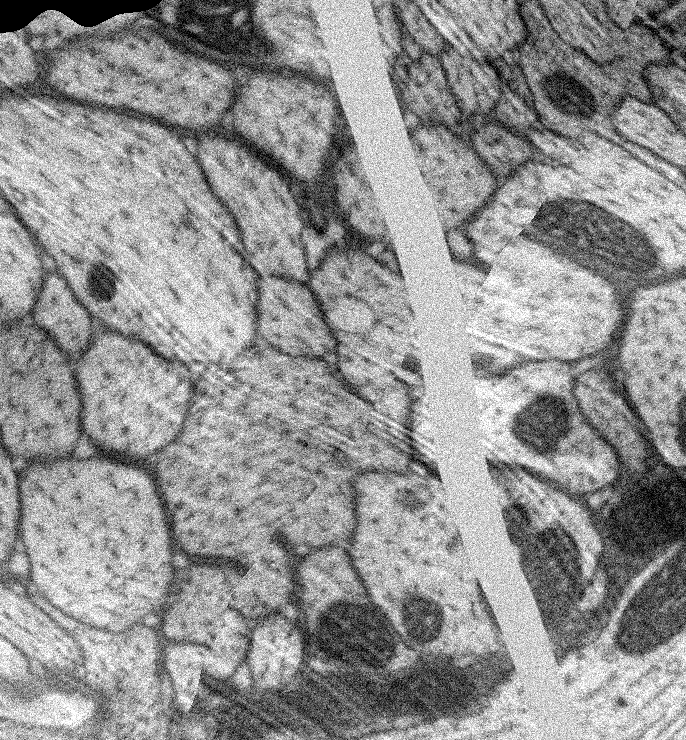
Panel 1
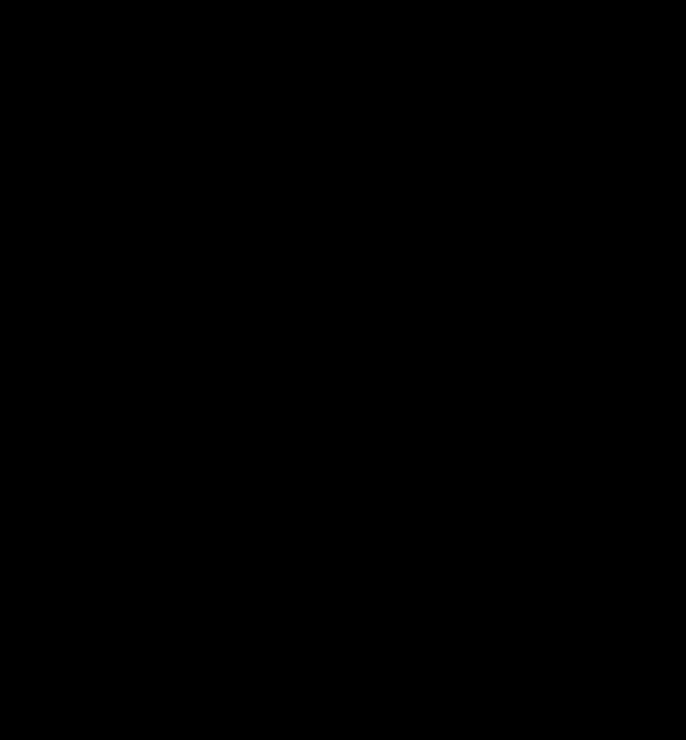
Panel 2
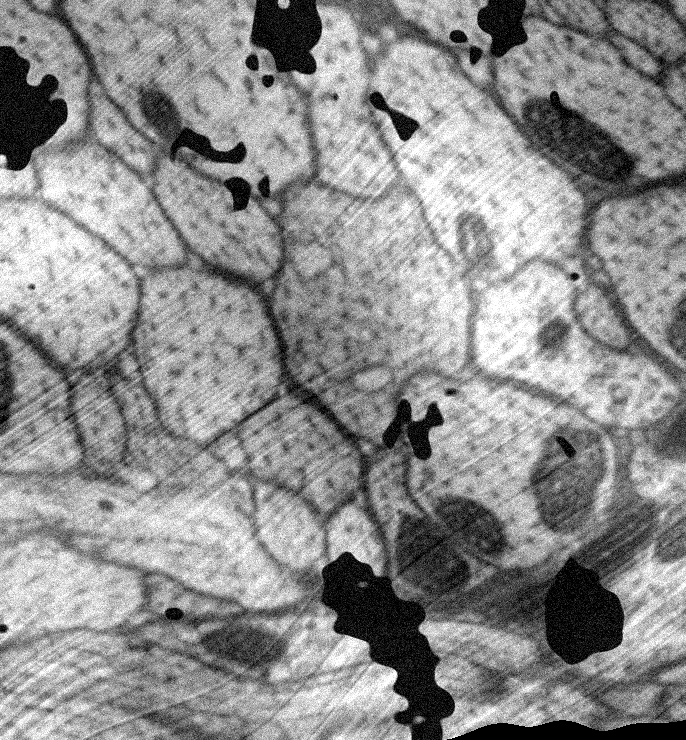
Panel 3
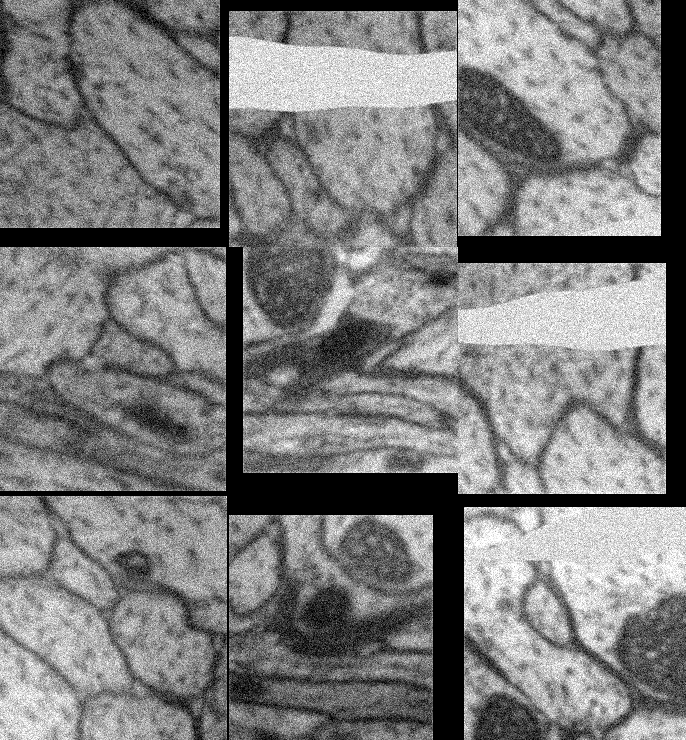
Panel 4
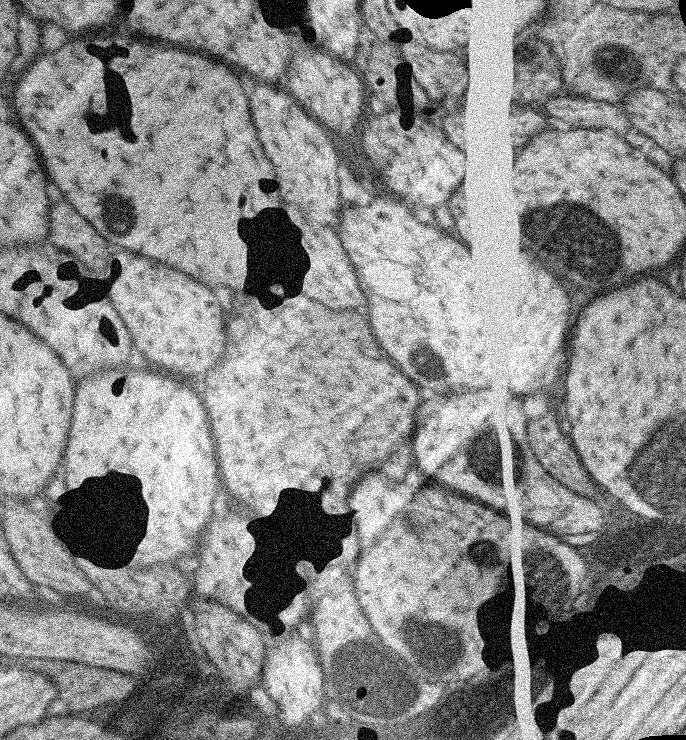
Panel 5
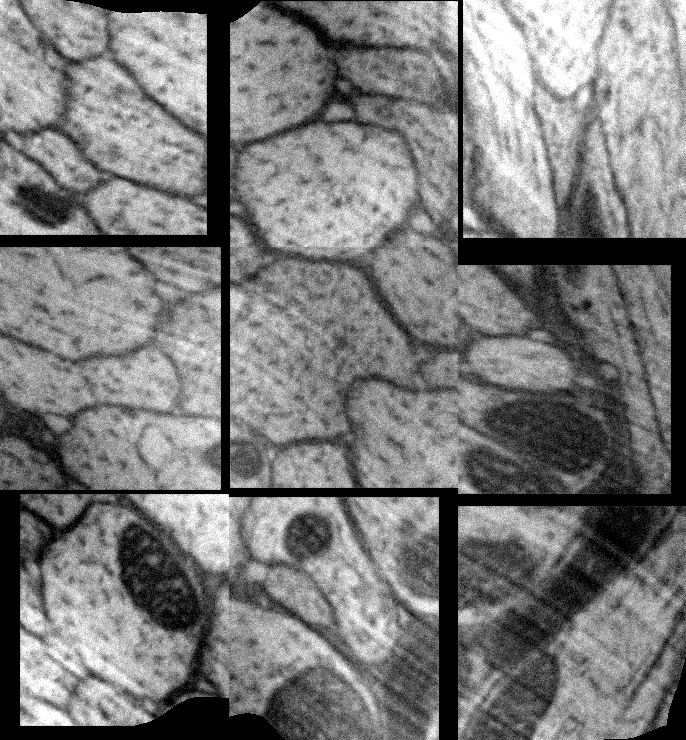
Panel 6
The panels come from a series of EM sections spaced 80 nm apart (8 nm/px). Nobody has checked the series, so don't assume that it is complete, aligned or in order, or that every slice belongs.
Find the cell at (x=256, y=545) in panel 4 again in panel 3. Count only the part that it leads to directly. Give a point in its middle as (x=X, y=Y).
(x=357, y=551)

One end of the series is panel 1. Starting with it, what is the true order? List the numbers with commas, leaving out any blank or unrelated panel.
1, 5, 6, 3, 4

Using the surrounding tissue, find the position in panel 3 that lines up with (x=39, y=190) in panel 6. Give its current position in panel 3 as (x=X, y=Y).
(x=149, y=126)

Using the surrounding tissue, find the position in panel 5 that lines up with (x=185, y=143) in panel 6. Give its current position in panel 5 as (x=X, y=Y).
(x=71, y=338)

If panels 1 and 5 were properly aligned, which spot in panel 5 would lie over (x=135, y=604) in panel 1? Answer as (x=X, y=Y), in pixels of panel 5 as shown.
(x=171, y=558)

